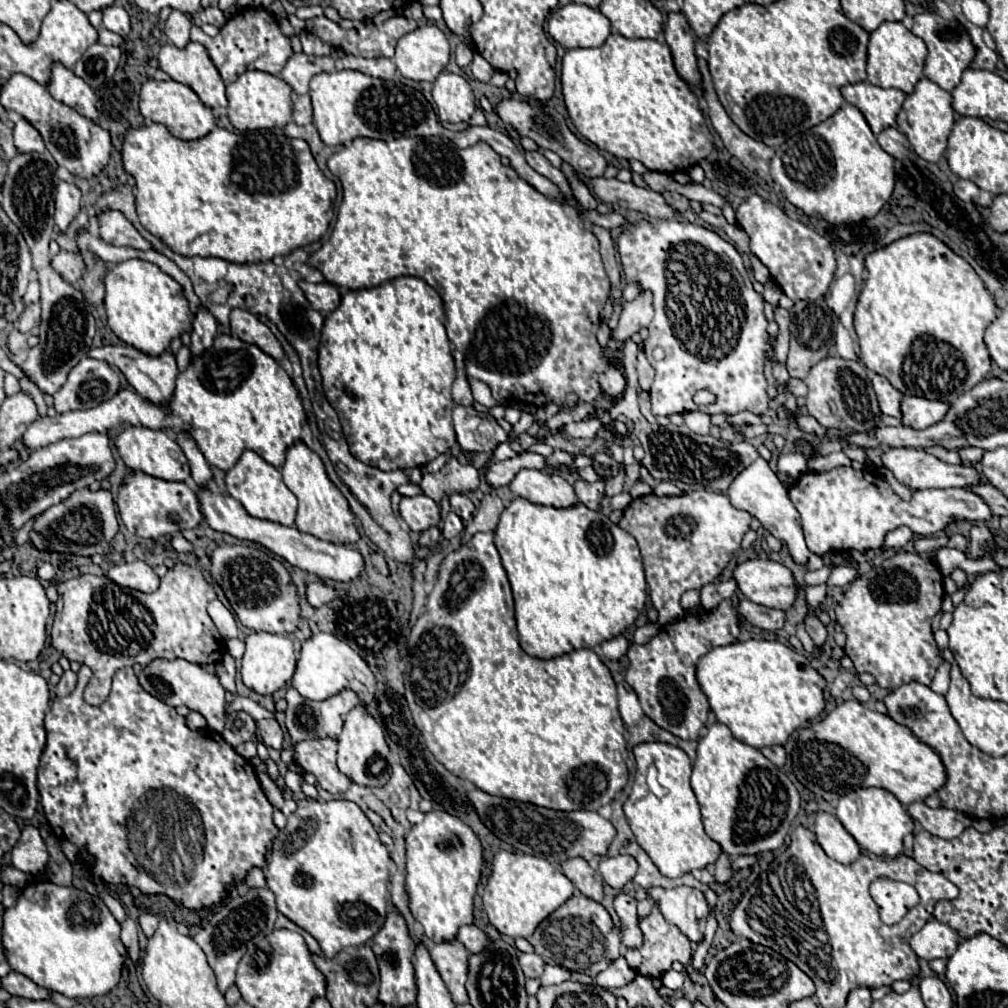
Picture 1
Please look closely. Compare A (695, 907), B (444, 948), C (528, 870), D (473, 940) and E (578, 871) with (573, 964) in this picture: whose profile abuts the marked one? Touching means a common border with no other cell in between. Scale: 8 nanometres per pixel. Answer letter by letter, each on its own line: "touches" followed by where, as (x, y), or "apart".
A: apart
B: apart
C: touches (551, 913)
D: apart
E: touches (587, 895)

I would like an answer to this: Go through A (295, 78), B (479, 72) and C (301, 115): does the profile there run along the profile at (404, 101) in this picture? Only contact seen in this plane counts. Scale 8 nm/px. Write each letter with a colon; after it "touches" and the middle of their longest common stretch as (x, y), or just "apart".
A: touches (316, 75)
B: apart
C: touches (311, 107)

